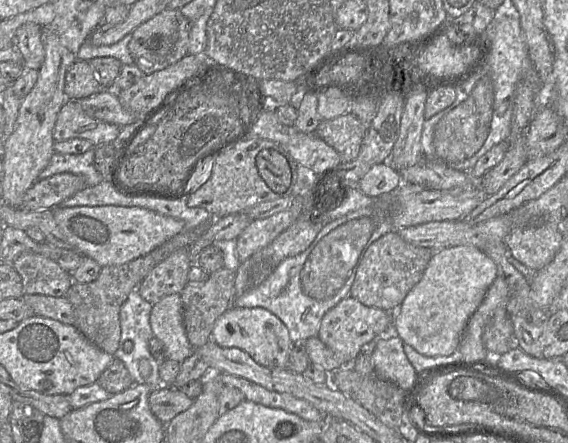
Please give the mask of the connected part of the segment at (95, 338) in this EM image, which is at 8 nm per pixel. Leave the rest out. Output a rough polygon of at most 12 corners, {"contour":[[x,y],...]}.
{"contour":[[216,218],[181,231],[145,256],[73,282],[74,325],[114,355],[120,310],[154,266],[188,248]]}

